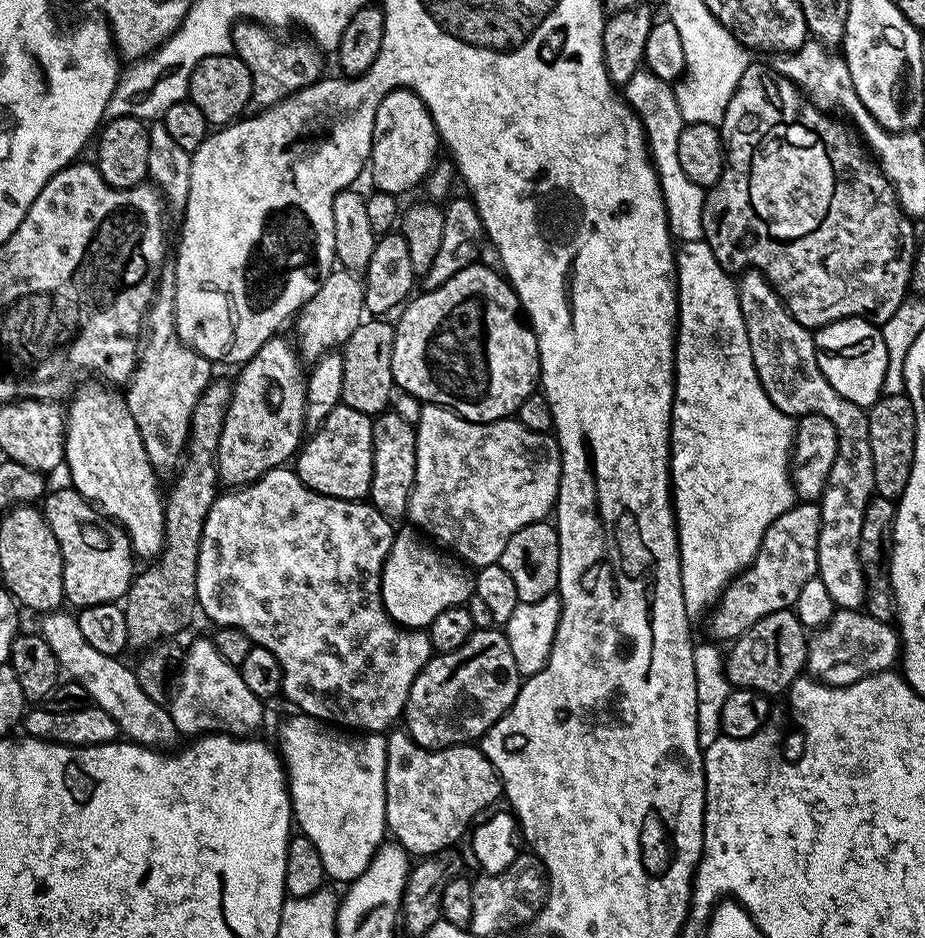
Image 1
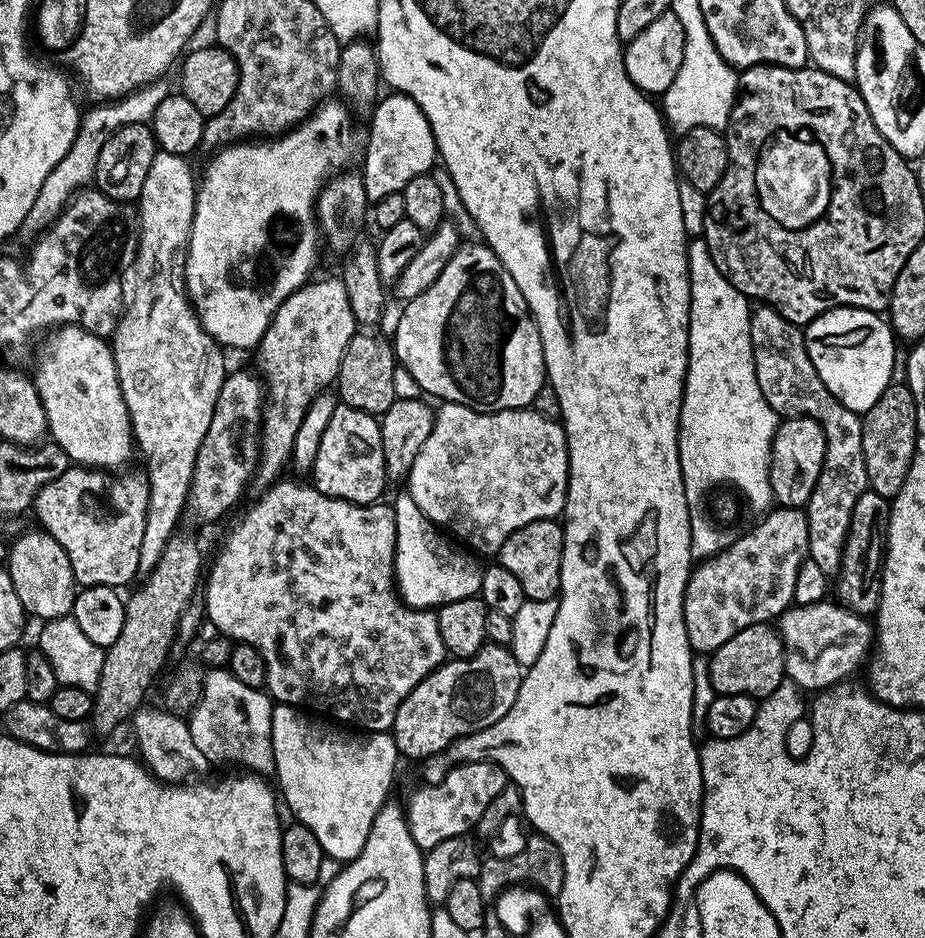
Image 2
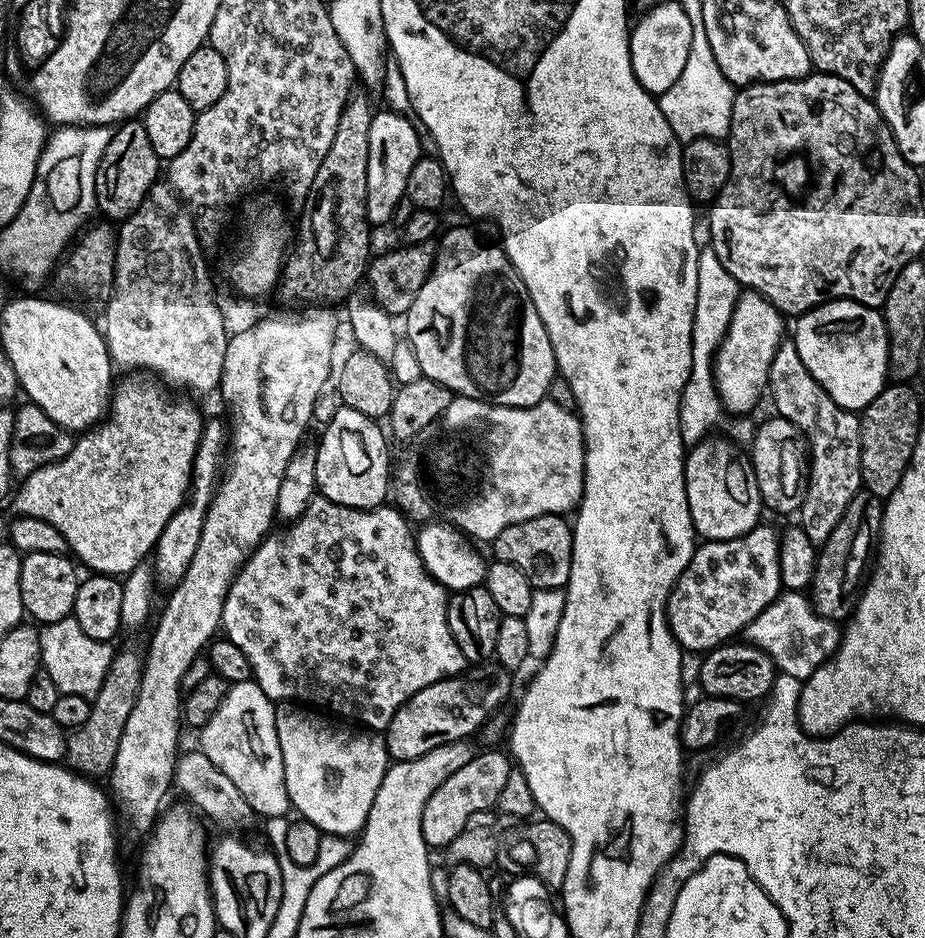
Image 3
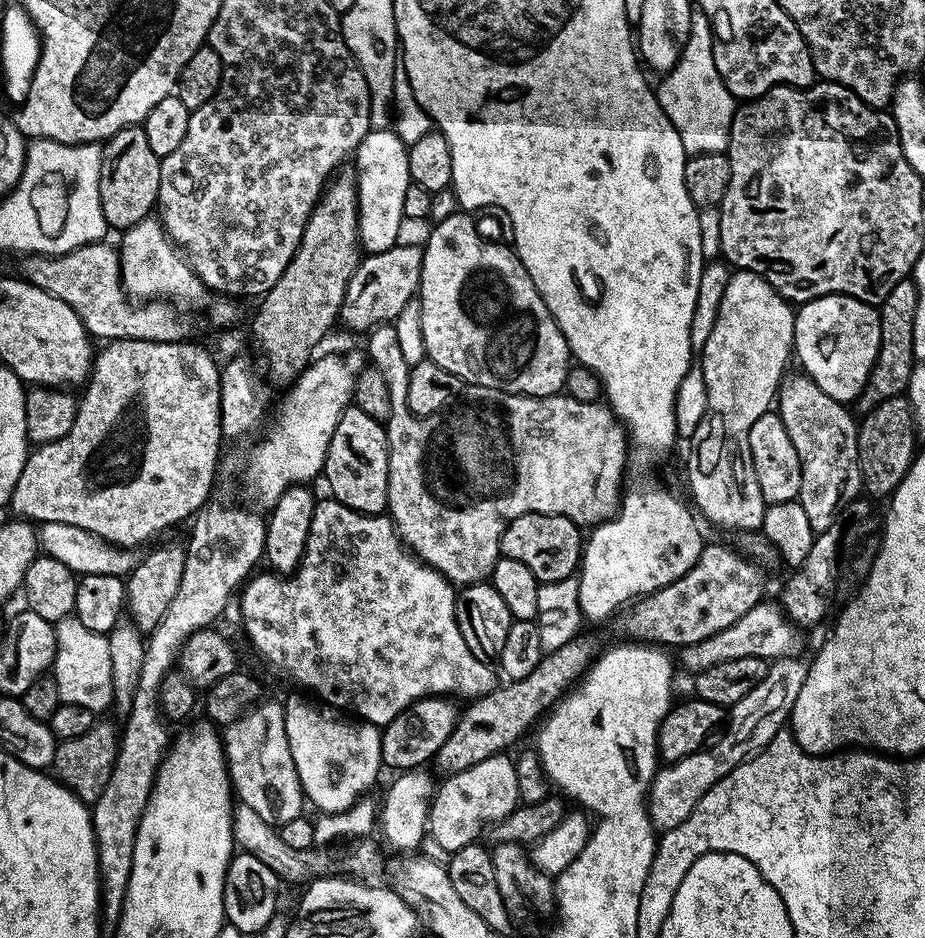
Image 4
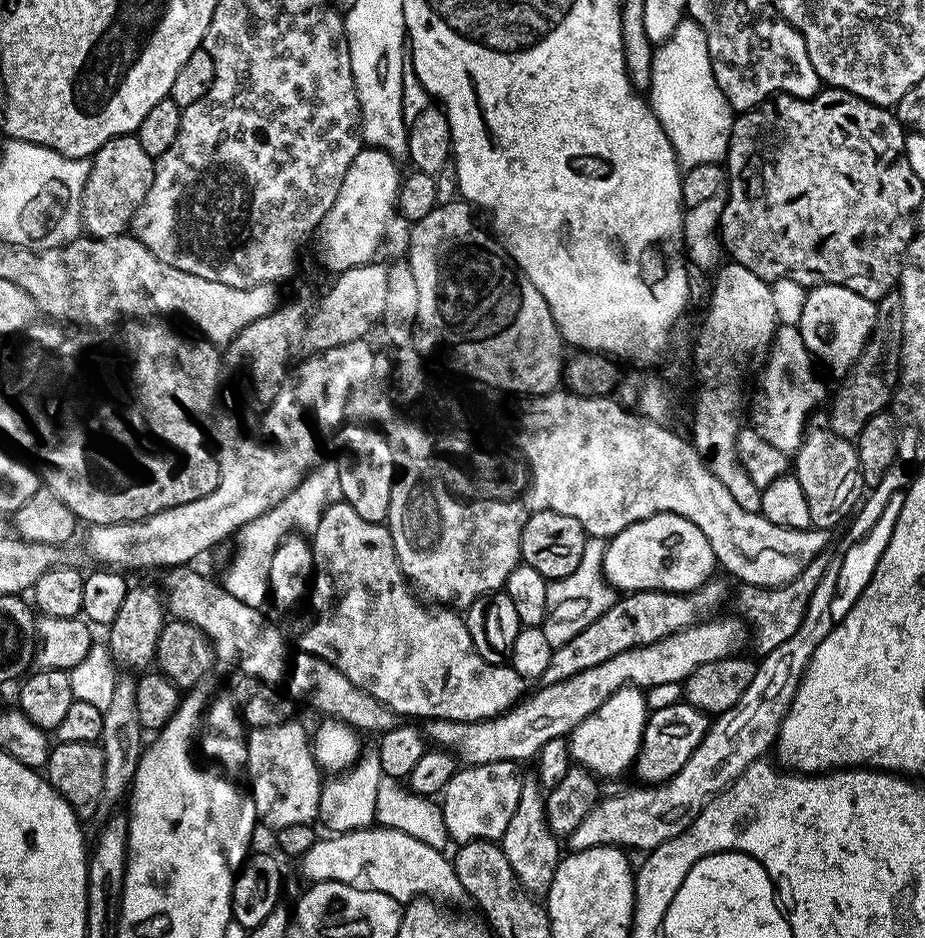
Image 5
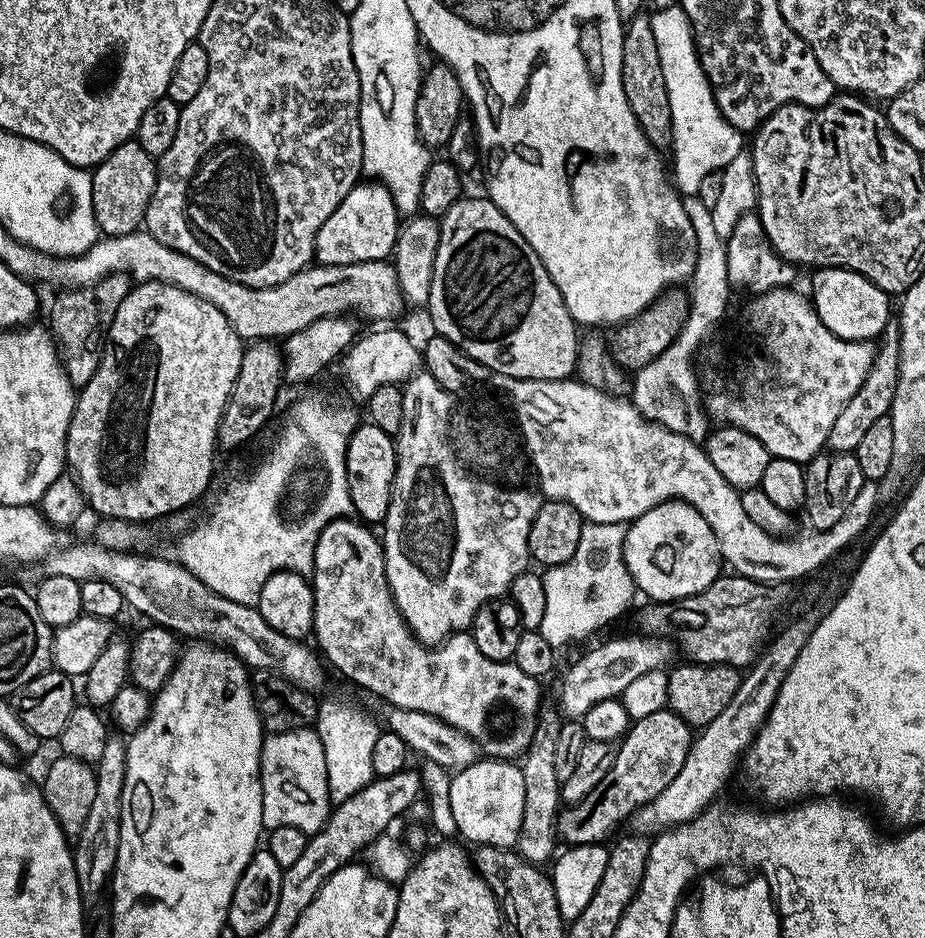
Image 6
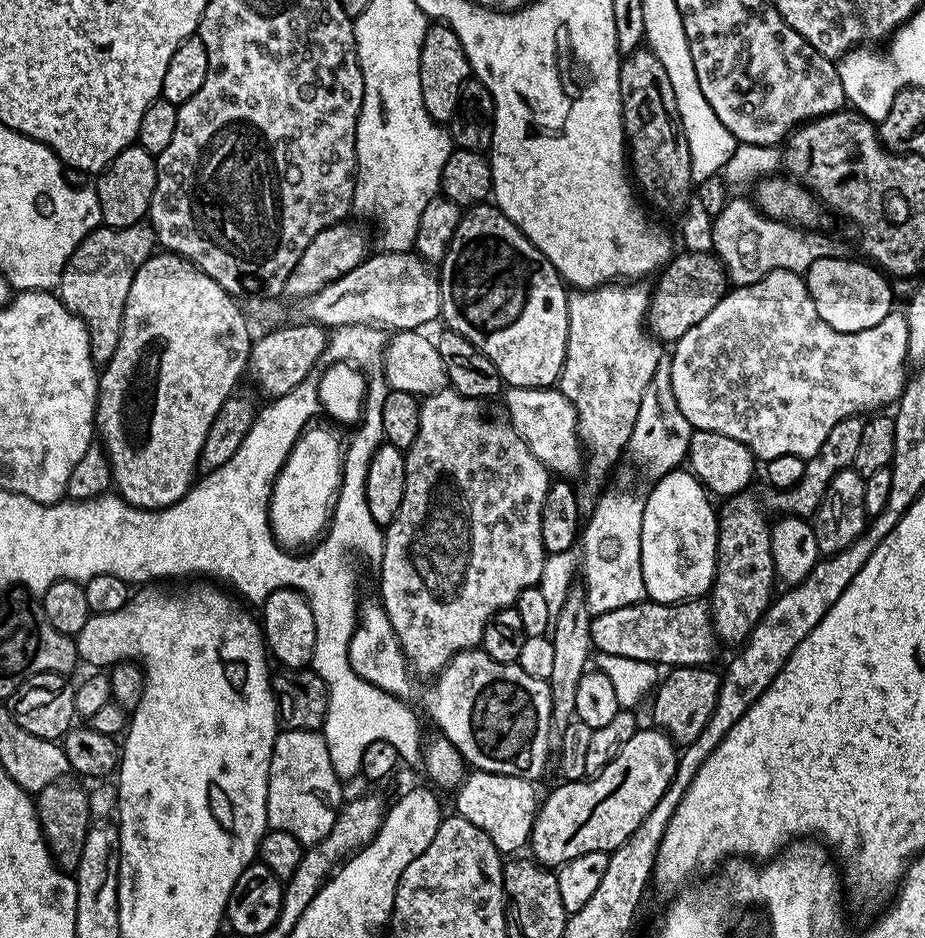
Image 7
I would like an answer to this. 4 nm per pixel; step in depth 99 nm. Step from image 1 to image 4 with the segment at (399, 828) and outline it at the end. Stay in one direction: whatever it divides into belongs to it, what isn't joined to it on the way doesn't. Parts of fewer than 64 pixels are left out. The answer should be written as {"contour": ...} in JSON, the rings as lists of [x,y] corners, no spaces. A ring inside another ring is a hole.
{"contour":[[[508,754],[486,758],[486,762],[478,762],[478,766],[470,766],[470,770],[462,770],[443,782],[441,788],[439,785],[435,789],[428,806],[426,832],[444,854],[457,852],[462,846],[473,843],[480,831],[481,835],[497,820],[509,816],[521,803],[516,765]]]}

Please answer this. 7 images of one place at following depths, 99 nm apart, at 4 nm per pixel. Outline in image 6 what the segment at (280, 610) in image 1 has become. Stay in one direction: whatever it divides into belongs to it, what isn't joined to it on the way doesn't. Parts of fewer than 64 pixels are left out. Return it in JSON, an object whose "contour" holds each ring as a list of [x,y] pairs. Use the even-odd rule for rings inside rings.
{"contour":[[[337,518],[325,525],[317,538],[310,573],[312,591],[316,593],[314,640],[320,643],[319,651],[326,660],[328,655],[327,663],[332,663],[358,687],[381,696],[385,705],[418,710],[462,730],[485,757],[510,761],[523,757],[531,745],[542,709],[541,681],[522,674],[514,662],[486,658],[467,631],[455,633],[443,644],[432,647],[420,643],[394,602],[384,573],[384,546],[381,537],[372,532],[375,531],[359,519]]]}

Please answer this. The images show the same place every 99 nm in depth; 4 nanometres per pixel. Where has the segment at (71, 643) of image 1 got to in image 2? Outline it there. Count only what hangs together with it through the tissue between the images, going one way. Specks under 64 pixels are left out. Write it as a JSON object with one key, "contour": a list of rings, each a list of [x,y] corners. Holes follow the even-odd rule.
{"contour":[[[141,706],[136,709],[130,727],[136,735],[136,748],[139,759],[143,761],[149,772],[157,780],[165,784],[183,785],[187,776],[196,776],[210,768],[210,761],[202,750],[194,743],[194,734],[190,734],[188,720],[182,716],[176,716],[172,712],[164,711],[163,707],[148,708]]]}

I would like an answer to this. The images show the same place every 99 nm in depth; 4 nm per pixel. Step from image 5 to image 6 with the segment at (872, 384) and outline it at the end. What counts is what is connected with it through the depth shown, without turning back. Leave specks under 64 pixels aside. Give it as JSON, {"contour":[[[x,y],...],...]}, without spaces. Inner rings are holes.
{"contour":[[[890,322],[878,337],[876,357],[870,366],[870,374],[866,374],[866,382],[858,386],[858,394],[854,394],[854,398],[850,398],[846,406],[842,406],[842,414],[838,414],[834,426],[830,426],[827,447],[831,451],[855,453],[858,442],[862,442],[862,437],[866,435],[866,430],[870,430],[872,423],[891,413],[899,369],[900,326],[899,323]]]}

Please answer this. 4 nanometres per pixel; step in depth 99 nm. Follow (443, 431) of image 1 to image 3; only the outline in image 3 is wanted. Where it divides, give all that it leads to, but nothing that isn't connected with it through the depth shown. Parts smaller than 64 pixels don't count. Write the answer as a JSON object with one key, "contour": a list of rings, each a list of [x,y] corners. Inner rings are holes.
{"contour":[[[453,395],[450,406],[444,411],[442,424],[460,432],[473,428],[480,432],[480,440],[484,443],[484,460],[488,465],[484,468],[484,485],[480,493],[450,509],[447,516],[452,527],[459,528],[465,537],[476,542],[491,542],[506,530],[506,526],[514,526],[514,522],[568,514],[579,505],[584,493],[584,431],[580,417],[573,409],[563,408],[549,398],[529,408],[507,408],[486,400]]]}

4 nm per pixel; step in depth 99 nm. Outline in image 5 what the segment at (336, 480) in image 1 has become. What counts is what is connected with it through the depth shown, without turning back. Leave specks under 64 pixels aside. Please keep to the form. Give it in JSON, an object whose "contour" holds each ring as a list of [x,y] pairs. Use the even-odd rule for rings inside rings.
{"contour":[[[364,422],[355,423],[345,423],[334,436],[340,443],[334,467],[342,500],[356,511],[358,518],[366,518],[366,522],[384,524],[388,519],[390,490],[392,481],[396,478],[396,463],[388,445],[388,436],[380,433],[383,431]]]}

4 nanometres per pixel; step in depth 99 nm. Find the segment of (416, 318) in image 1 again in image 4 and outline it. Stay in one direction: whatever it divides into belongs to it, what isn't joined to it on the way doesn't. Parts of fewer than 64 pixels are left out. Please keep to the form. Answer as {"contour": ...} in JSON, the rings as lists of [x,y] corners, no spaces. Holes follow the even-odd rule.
{"contour":[[[457,210],[450,214],[444,221],[438,221],[431,225],[432,233],[428,241],[423,241],[424,257],[422,258],[422,270],[420,271],[420,286],[418,289],[418,303],[420,305],[420,317],[422,318],[422,338],[426,342],[426,357],[432,363],[442,366],[442,370],[450,370],[450,374],[457,376],[465,385],[477,384],[480,388],[493,388],[499,394],[510,396],[555,396],[563,389],[564,379],[570,367],[570,349],[562,330],[556,325],[556,319],[550,314],[544,297],[534,286],[530,274],[522,266],[522,262],[516,257],[511,247],[503,248],[492,240],[483,240],[476,224],[471,220],[469,213]]]}

